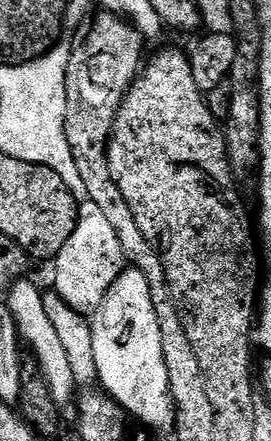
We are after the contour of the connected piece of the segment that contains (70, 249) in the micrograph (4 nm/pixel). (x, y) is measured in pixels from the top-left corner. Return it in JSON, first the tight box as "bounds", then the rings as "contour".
{"bounds":[55,201,119,385],"contour":[[[84,201],[78,207],[78,221],[66,246],[55,257],[55,288],[63,297],[64,302],[74,311],[69,316],[69,332],[67,331],[67,347],[71,358],[71,370],[82,385],[94,383],[95,369],[93,367],[93,329],[90,321],[81,316],[94,317],[101,309],[110,287],[116,281],[119,267],[115,264],[116,253],[113,251],[115,230],[111,222],[104,217],[103,210],[89,201]]]}

